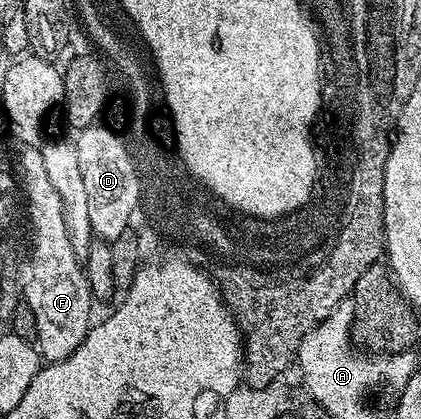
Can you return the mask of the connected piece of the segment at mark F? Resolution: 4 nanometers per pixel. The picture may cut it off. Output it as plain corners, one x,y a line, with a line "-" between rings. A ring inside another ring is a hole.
26,150
20,162
20,180
26,183
24,198
33,205
33,222
37,227
36,256
29,268
28,286
32,311
36,311
36,347
43,361
53,362
68,358
84,342
92,327
91,291
80,258
72,250
64,222
64,206
60,194
48,182
41,151

